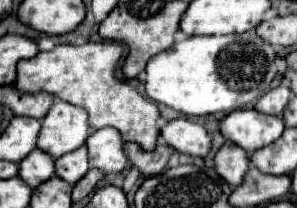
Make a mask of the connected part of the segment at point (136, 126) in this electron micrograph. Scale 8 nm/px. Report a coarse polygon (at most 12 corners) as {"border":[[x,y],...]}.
{"border":[[90,40],[18,64],[16,88],[86,108],[154,150],[160,110],[118,76],[124,46]]}

